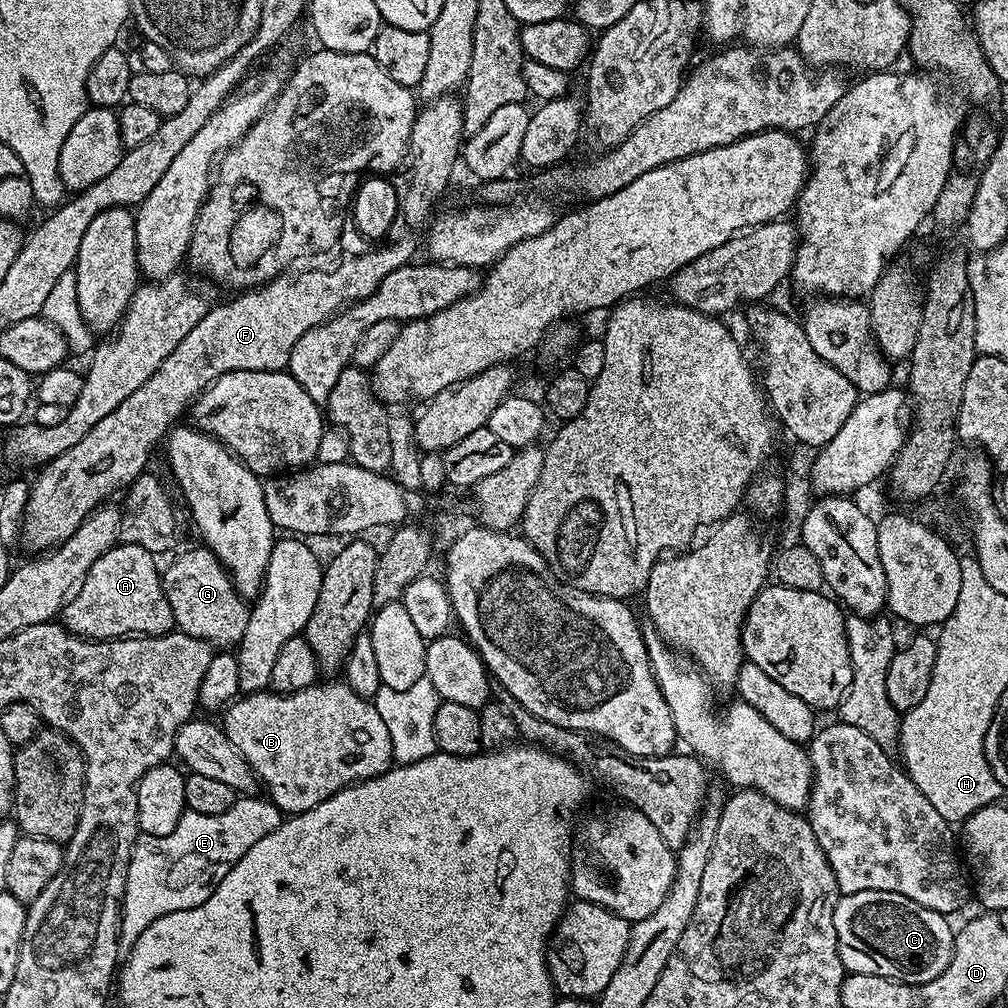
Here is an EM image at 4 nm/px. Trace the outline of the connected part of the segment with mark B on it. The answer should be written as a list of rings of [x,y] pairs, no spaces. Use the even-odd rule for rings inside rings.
[[[317,682],[311,688],[303,688],[297,692],[281,694],[271,690],[263,692],[250,692],[241,695],[232,701],[223,709],[222,727],[226,738],[230,738],[230,742],[234,742],[234,746],[238,746],[238,750],[242,754],[242,758],[249,764],[256,779],[261,785],[268,787],[266,792],[267,799],[280,807],[281,813],[295,814],[305,812],[314,806],[318,806],[318,802],[326,802],[339,788],[347,788],[349,784],[359,784],[362,780],[369,780],[375,776],[380,776],[383,772],[393,767],[392,747],[390,746],[390,730],[386,730],[386,722],[382,722],[382,714],[378,714],[375,703],[372,700],[363,700],[358,694],[354,694],[354,690],[350,690],[350,686],[343,682],[337,684],[323,684]]]

